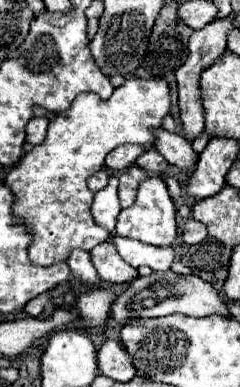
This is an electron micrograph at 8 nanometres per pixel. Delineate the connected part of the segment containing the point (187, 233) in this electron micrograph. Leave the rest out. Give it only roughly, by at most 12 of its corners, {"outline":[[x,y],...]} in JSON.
{"outline":[[195,218],[183,224],[183,242],[201,244],[207,228]]}

